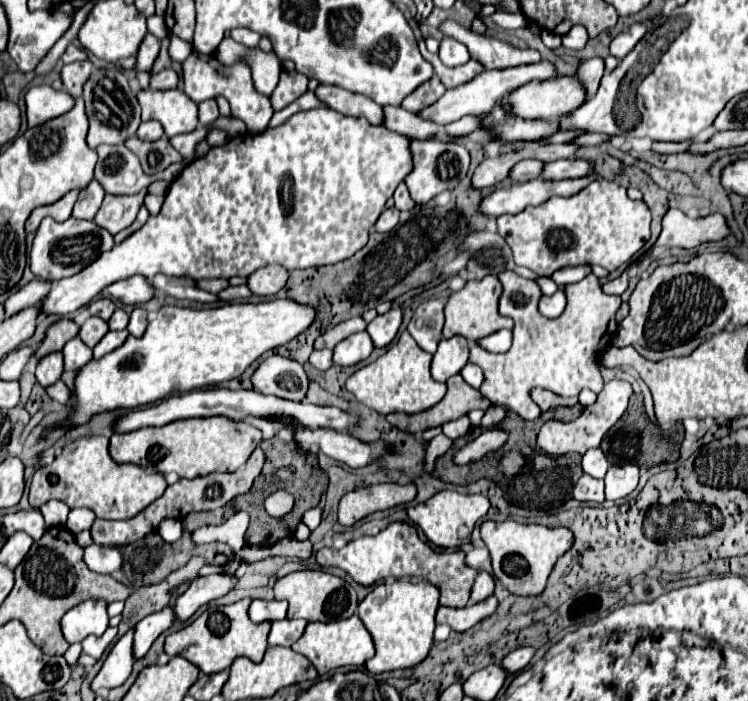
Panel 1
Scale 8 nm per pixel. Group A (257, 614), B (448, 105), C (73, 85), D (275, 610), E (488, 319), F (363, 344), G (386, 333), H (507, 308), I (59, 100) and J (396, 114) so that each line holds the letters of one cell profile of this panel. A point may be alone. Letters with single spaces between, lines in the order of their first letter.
A D
B
C
E
F
G
H
I
J

